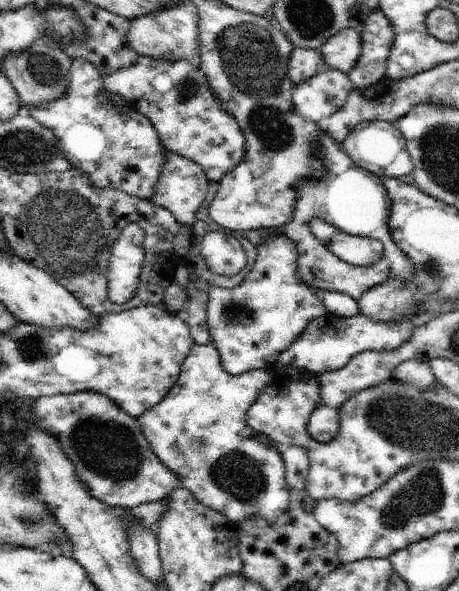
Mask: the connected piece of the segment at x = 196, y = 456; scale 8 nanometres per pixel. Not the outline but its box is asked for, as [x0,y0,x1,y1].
[137,344,289,525]

